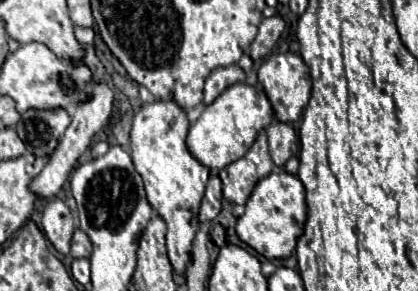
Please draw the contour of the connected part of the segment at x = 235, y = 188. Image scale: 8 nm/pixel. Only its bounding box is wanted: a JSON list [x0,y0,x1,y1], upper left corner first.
[220,131,274,205]

